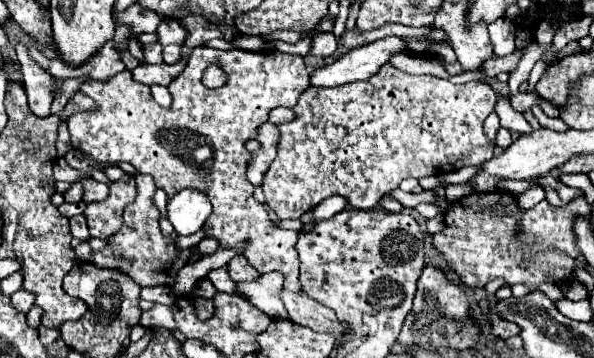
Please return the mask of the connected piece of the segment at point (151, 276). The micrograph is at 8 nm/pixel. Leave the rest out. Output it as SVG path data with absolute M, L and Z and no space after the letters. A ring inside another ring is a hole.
M143 174L143 194L139 194L137 200L125 208L123 214L125 226L119 230L119 234L115 234L109 240L109 246L105 250L93 254L91 262L99 268L119 268L127 272L141 286L155 286L155 284L167 286L173 282L175 274L187 264L187 258L193 254L193 248L179 250L175 246L175 234L171 234L169 238L161 234L159 210L153 204L153 192L155 192L153 178L149 174ZM109 252L113 254L113 258L109 258Z

